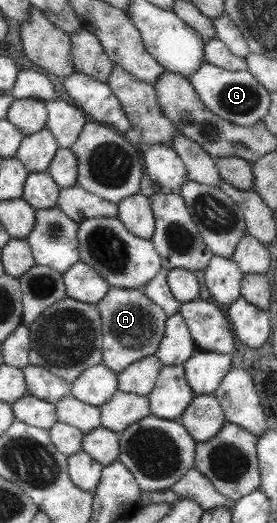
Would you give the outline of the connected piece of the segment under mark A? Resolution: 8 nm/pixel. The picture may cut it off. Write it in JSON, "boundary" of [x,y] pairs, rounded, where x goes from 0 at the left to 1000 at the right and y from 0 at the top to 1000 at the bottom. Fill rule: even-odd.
{"boundary":[[[448,549],[397,551],[390,562],[350,579],[365,593],[375,635],[379,698],[422,715],[531,681],[552,681],[596,646],[610,604],[516,554]]]}

